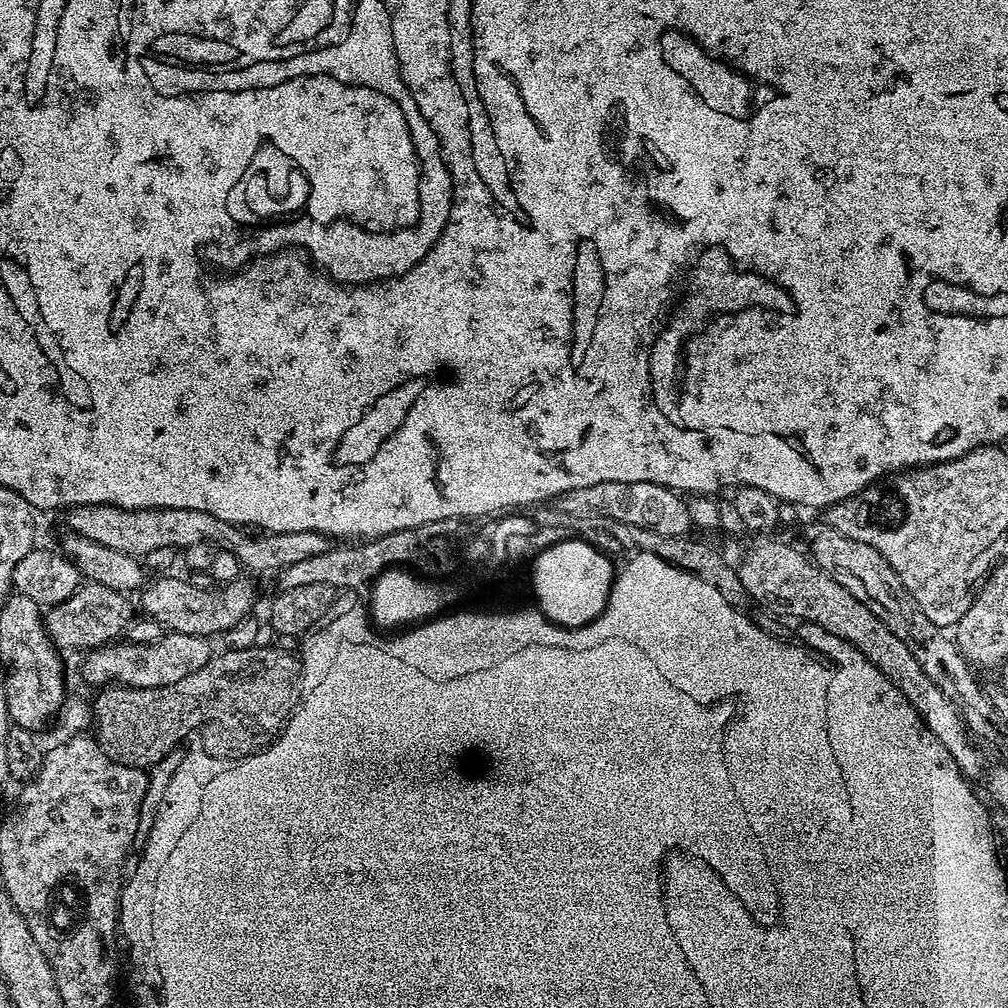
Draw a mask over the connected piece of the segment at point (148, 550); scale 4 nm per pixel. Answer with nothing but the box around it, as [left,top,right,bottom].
[67,504,330,574]

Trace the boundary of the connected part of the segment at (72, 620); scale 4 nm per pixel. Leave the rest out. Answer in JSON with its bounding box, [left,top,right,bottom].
[44,582,134,650]

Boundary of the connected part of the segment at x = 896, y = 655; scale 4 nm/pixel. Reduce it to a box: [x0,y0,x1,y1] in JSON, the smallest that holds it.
[738,538,986,782]

